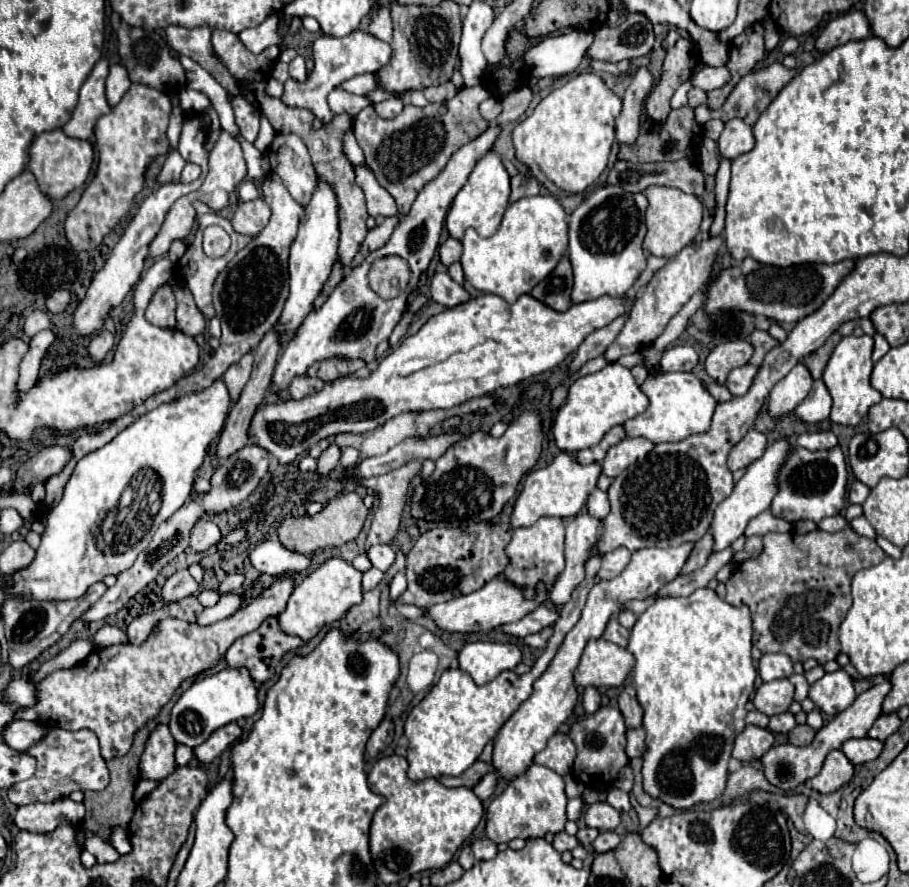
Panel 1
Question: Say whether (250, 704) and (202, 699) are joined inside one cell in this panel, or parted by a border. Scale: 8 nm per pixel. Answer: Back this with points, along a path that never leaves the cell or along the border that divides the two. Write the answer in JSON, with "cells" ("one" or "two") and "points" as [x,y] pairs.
{"cells":"one","points":[[234,707]]}

